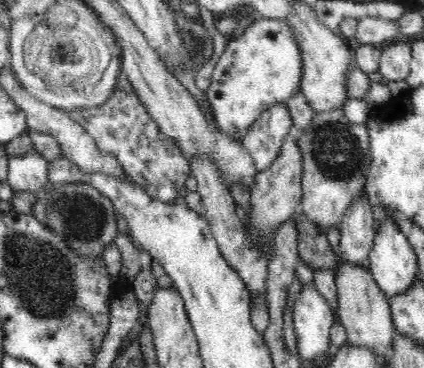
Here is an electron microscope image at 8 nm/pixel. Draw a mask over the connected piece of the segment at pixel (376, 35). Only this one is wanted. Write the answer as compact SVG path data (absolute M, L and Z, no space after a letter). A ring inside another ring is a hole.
M364 16L358 19L355 37L349 43L352 46L385 43L395 39L399 32L396 20Z

